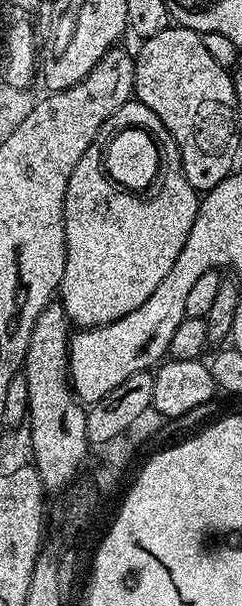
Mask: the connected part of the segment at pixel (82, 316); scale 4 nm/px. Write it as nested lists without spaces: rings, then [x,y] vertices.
[[[130,99],[99,127],[97,141],[108,143],[114,137],[115,131],[127,128],[141,128],[152,134],[154,143],[158,147],[158,163],[160,165],[159,180],[155,188],[148,195],[138,195],[120,187],[106,173],[103,160],[103,149],[94,143],[83,151],[83,159],[75,163],[75,171],[71,171],[71,179],[67,183],[65,196],[65,270],[59,290],[61,306],[65,308],[65,315],[77,327],[92,327],[106,325],[115,319],[123,319],[123,315],[131,315],[135,307],[147,303],[155,287],[163,283],[167,271],[175,263],[179,251],[183,251],[183,243],[187,243],[187,235],[191,235],[191,223],[195,223],[199,194],[187,183],[181,173],[181,156],[175,139],[163,127],[159,115],[151,111],[136,99]]]

